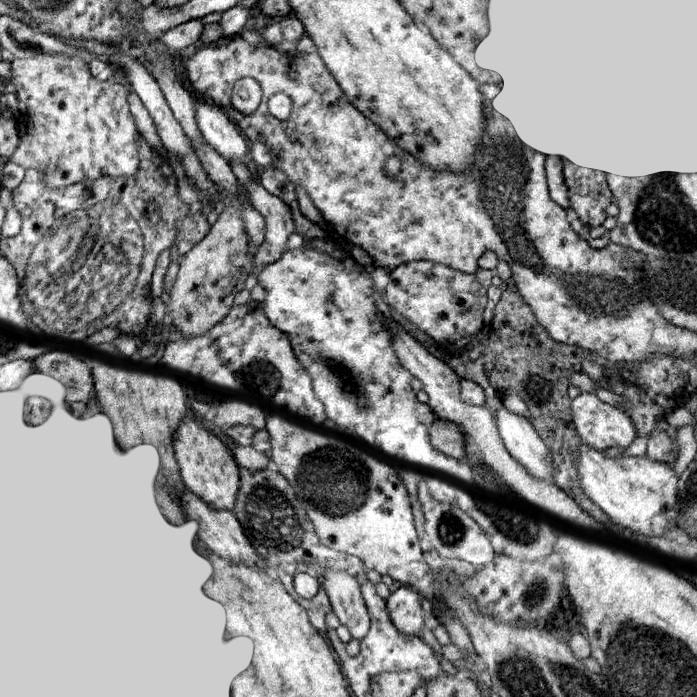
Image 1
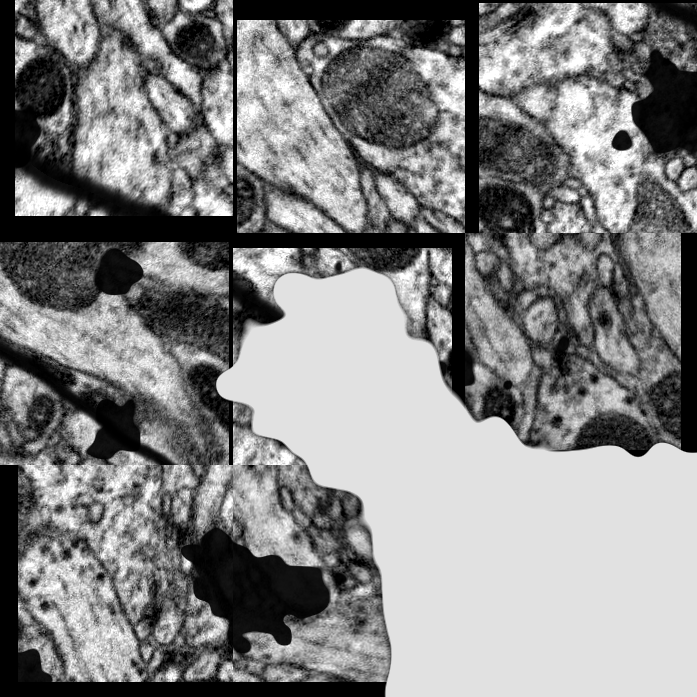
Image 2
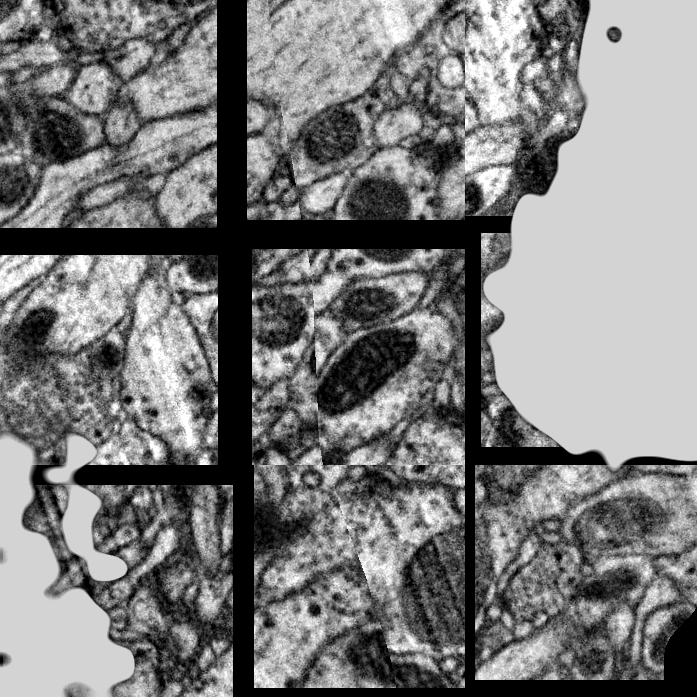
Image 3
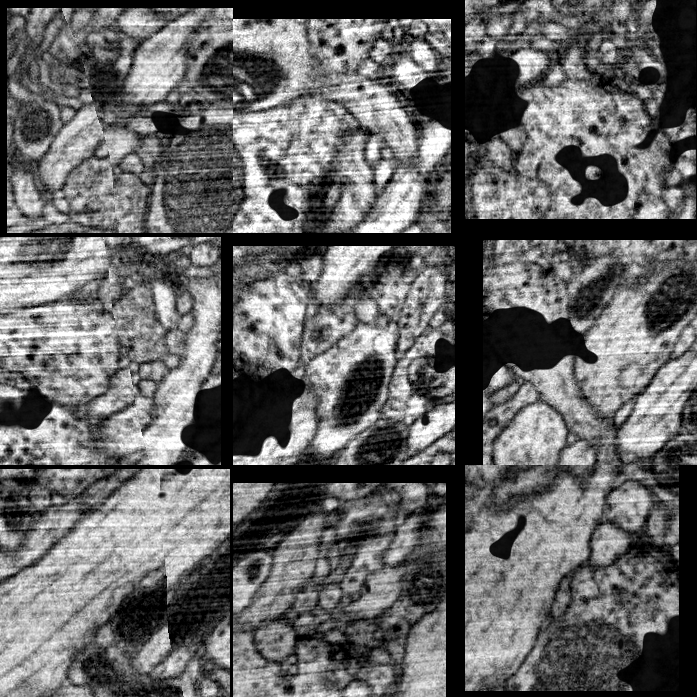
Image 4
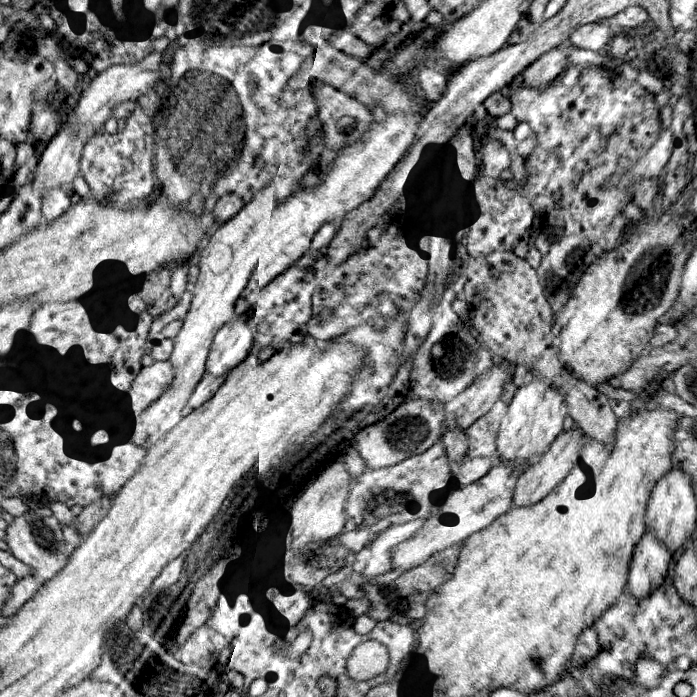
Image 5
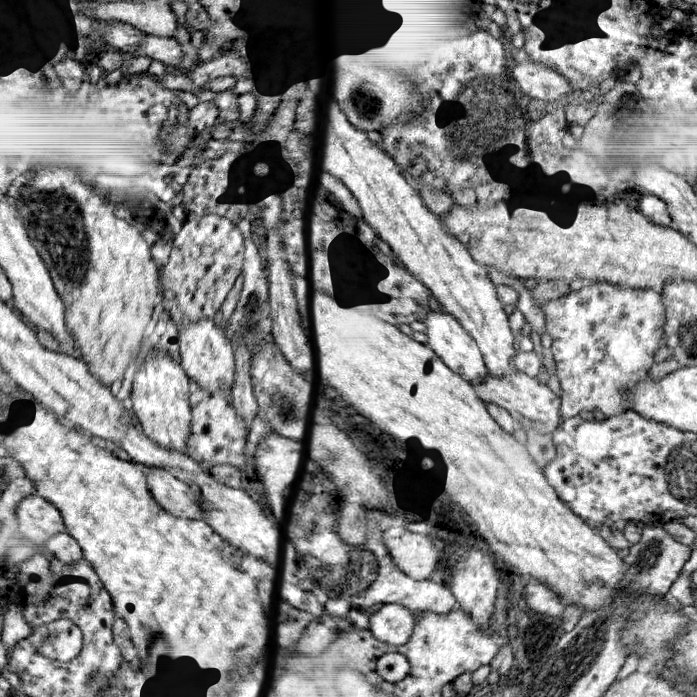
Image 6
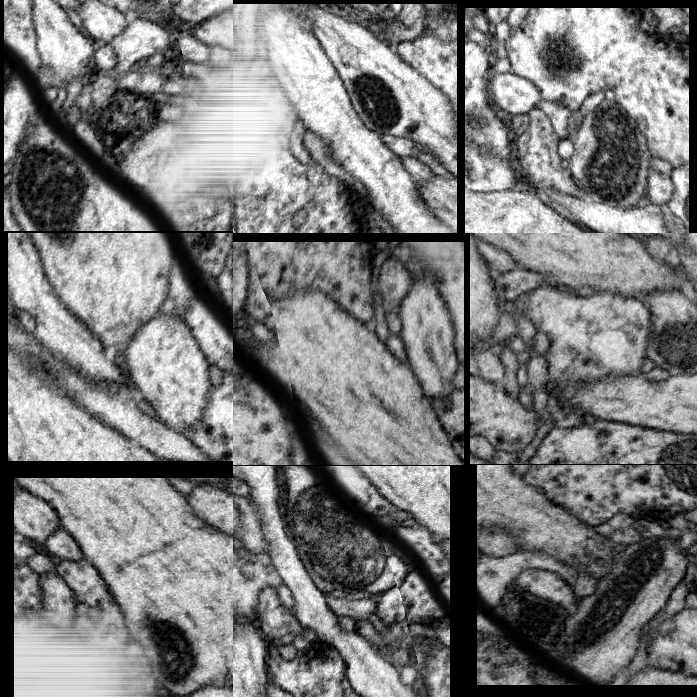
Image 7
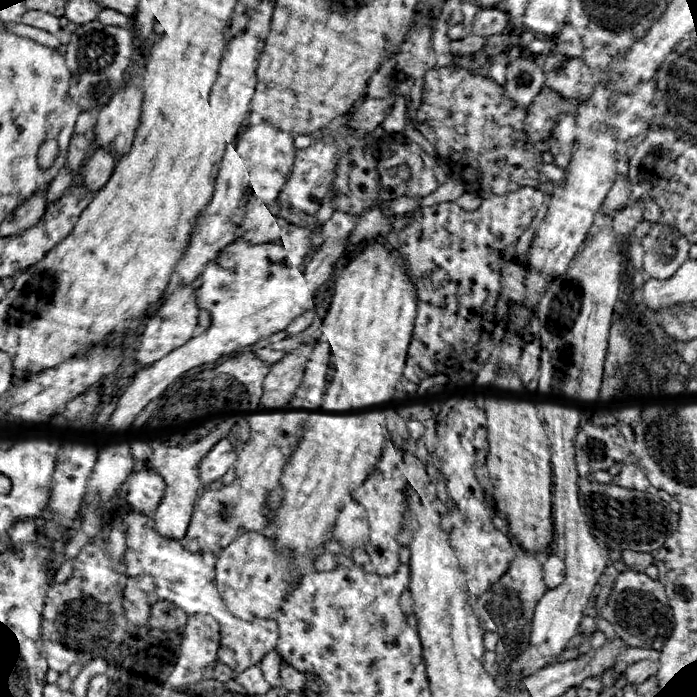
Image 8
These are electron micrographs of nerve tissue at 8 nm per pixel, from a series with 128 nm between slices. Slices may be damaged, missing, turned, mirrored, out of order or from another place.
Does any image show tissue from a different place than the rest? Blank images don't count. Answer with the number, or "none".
none

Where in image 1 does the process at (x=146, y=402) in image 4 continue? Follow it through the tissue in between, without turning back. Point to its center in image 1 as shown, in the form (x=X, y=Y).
(x=601, y=425)

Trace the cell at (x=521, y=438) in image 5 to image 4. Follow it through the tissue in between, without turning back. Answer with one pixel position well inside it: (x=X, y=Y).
(x=525, y=455)

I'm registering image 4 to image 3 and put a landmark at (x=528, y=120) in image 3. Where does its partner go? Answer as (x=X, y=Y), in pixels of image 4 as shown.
(x=221, y=648)

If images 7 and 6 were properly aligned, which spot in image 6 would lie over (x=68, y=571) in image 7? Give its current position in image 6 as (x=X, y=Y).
(x=62, y=563)

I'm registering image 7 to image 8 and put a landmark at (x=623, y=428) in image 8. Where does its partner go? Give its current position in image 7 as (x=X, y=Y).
(x=530, y=108)

